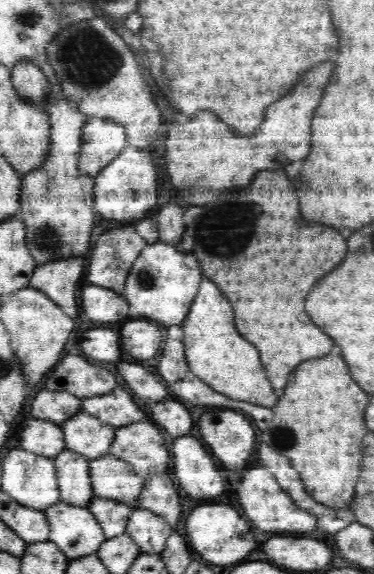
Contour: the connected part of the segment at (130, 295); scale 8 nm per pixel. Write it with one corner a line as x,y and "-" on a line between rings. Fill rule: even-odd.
161,241
148,244
133,263
124,286
123,295
131,310
145,318
163,322
167,327
181,325
189,314
201,279
204,278
201,267
189,266
183,260
185,252
180,247

